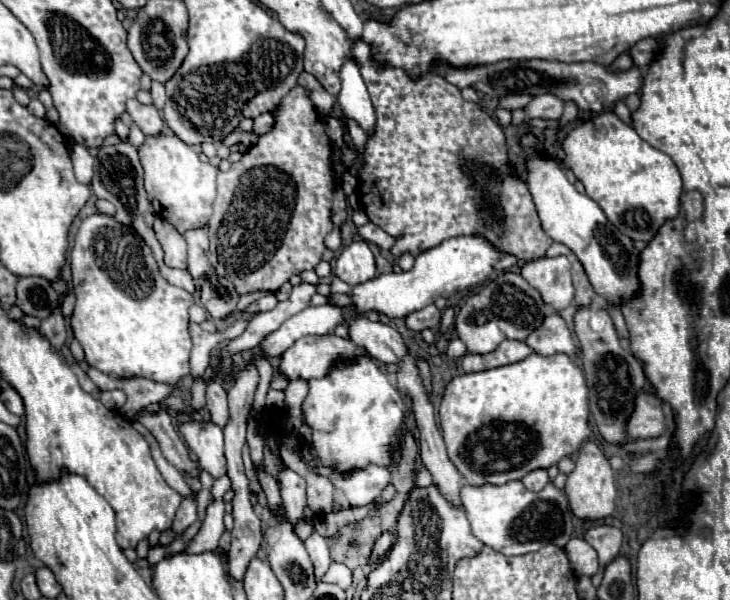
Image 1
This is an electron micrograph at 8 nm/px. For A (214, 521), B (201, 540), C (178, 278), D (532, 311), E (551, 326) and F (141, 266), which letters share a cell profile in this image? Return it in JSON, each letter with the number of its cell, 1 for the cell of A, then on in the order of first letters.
{"A":1,"B":1,"C":2,"D":3,"E":4,"F":5}

